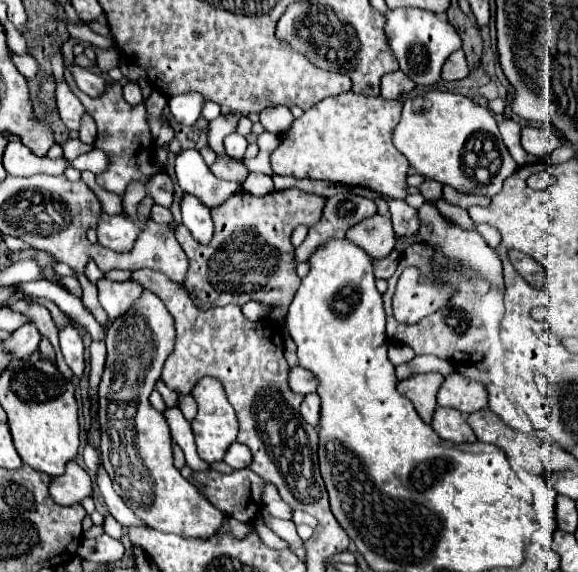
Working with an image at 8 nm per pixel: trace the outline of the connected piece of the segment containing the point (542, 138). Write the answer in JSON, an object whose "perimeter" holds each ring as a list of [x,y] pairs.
{"perimeter":[[[532,126],[522,130],[522,148],[532,156],[548,156],[560,144],[562,144],[560,138],[552,130],[542,130]]]}

